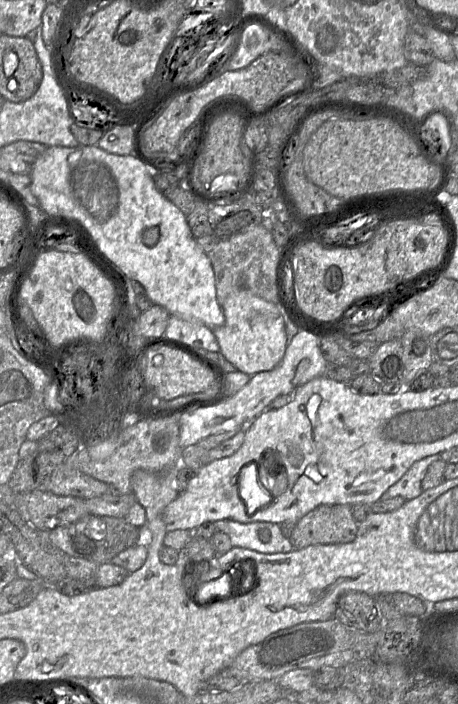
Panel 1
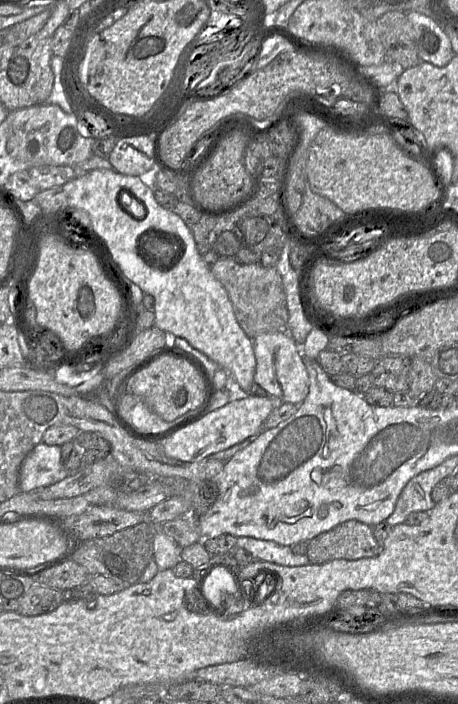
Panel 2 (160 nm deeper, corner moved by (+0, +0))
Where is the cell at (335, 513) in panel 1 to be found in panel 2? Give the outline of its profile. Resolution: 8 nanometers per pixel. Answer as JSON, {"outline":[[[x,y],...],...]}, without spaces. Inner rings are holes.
{"outline":[[[348,520],[311,539],[307,557],[312,564],[322,564],[335,559],[371,558],[381,551],[369,525]]]}

